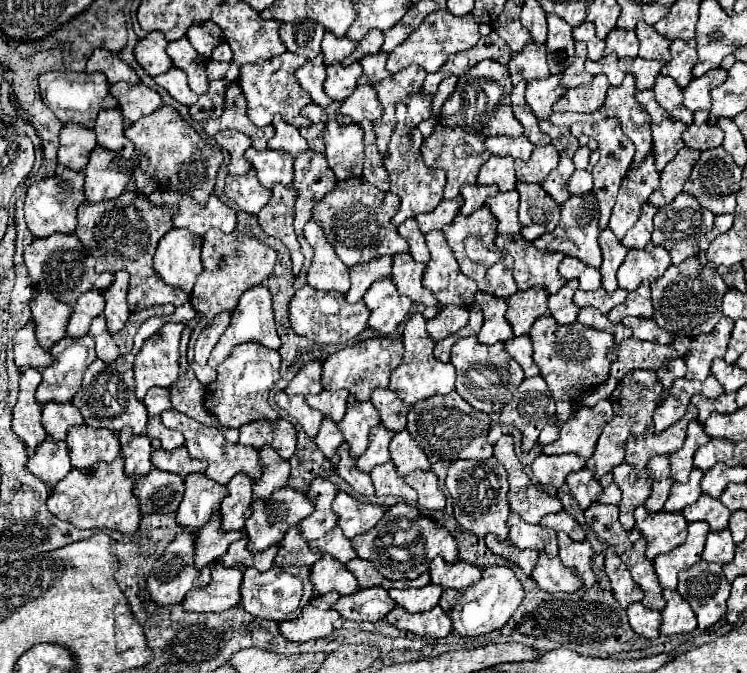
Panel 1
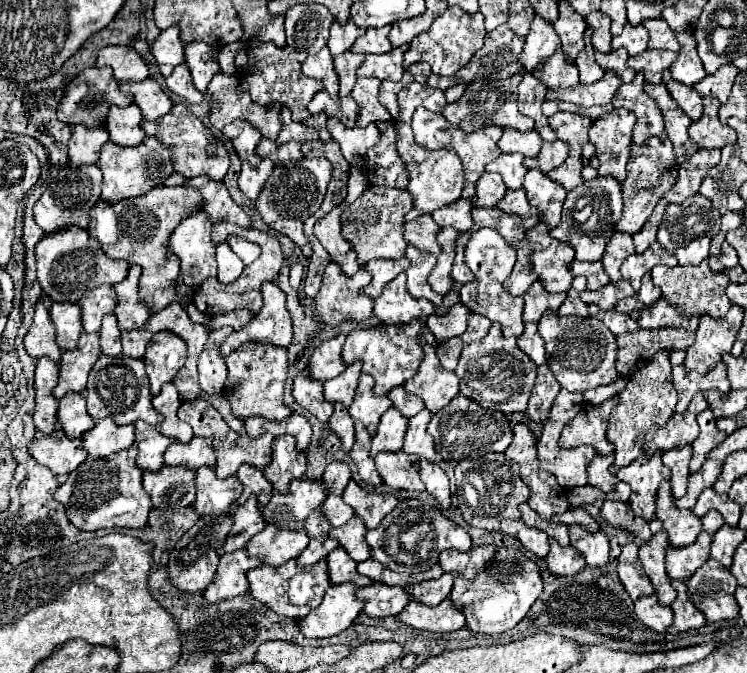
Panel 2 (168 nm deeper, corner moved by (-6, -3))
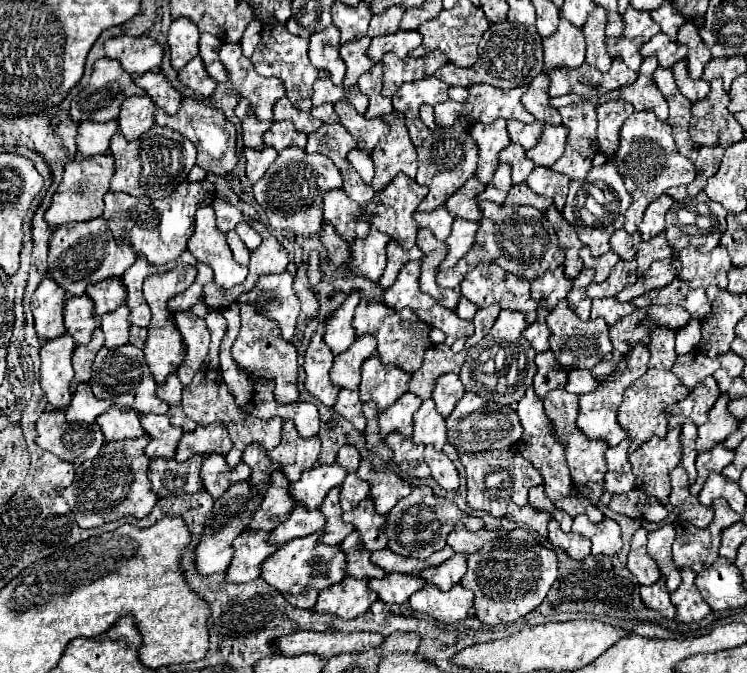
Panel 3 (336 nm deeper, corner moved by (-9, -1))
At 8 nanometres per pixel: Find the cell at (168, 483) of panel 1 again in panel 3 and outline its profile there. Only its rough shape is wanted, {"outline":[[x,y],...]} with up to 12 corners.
{"outline":[[203,455],[179,463],[153,459],[149,479],[159,497],[197,493]]}

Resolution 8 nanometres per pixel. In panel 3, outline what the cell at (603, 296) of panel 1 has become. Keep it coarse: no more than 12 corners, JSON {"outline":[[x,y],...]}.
{"outline":[[619,261],[607,281],[591,283],[587,297],[613,297],[637,281],[637,261]]}

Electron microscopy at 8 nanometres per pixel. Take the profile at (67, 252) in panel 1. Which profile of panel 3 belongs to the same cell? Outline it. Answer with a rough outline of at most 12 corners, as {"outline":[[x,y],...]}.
{"outline":[[103,217],[65,223],[49,243],[49,275],[67,297],[121,277],[137,253]]}

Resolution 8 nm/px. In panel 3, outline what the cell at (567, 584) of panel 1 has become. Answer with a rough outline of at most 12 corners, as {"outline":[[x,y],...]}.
{"outline":[[551,519],[547,539],[573,559],[591,553],[591,541],[579,533],[563,533]]}

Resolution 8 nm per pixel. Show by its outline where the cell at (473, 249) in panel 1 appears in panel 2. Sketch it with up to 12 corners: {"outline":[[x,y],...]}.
{"outline":[[478,229],[464,263],[478,281],[462,303],[520,337],[524,299],[502,289],[516,263],[494,229]]}

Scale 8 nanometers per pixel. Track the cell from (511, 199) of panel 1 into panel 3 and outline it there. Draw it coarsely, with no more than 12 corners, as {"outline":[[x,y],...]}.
{"outline":[[527,183],[513,185],[505,205],[531,205],[545,211],[553,201],[533,193]]}

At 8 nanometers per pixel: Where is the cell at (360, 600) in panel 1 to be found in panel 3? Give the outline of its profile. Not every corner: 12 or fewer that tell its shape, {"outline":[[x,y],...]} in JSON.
{"outline":[[387,573],[369,587],[385,603],[405,603],[425,587],[415,573]]}

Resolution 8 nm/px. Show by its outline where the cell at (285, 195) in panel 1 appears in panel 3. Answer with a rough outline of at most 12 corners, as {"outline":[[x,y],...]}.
{"outline":[[295,145],[253,185],[273,229],[313,235],[333,161]]}

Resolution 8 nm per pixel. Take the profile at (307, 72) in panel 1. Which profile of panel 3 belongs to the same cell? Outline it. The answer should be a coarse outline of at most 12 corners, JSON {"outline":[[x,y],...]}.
{"outline":[[335,25],[313,33],[309,43],[311,65],[329,71],[341,85],[345,63],[339,57]]}

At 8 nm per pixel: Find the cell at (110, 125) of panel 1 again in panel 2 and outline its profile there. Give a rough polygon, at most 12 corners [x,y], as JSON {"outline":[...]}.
{"outline":[[138,105],[110,107],[110,141],[138,147],[144,139]]}

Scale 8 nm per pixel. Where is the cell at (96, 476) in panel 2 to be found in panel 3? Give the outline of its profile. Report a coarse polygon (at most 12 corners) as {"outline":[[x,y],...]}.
{"outline":[[149,435],[107,441],[61,497],[79,527],[141,519]]}

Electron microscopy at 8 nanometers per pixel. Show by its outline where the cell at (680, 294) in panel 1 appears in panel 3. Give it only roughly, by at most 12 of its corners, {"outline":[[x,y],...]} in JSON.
{"outline":[[685,247],[679,279],[691,287],[727,287],[725,247],[711,253]]}

